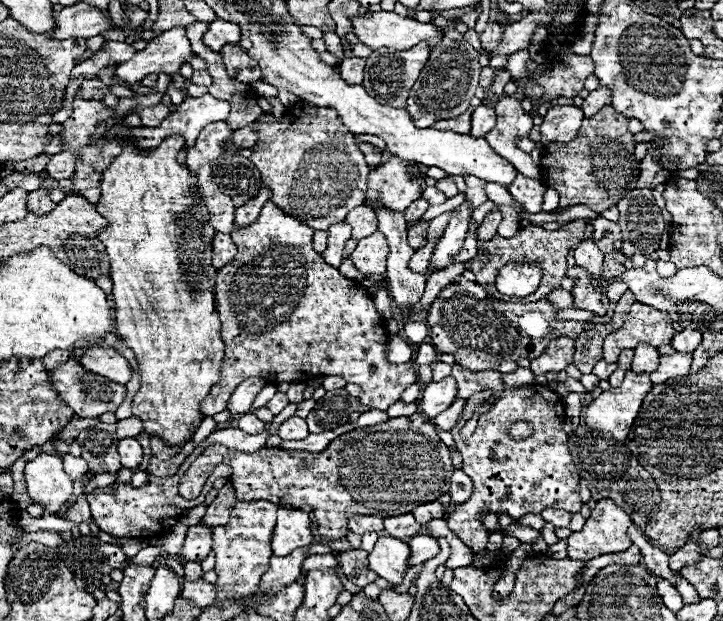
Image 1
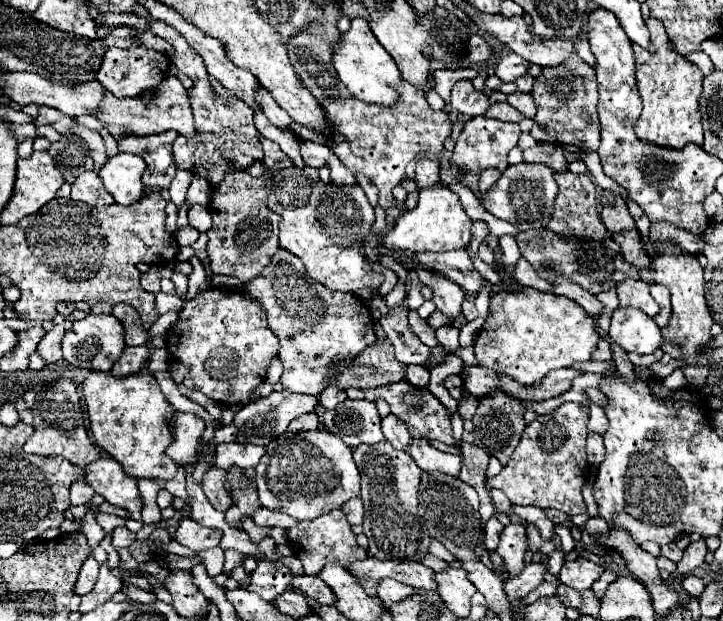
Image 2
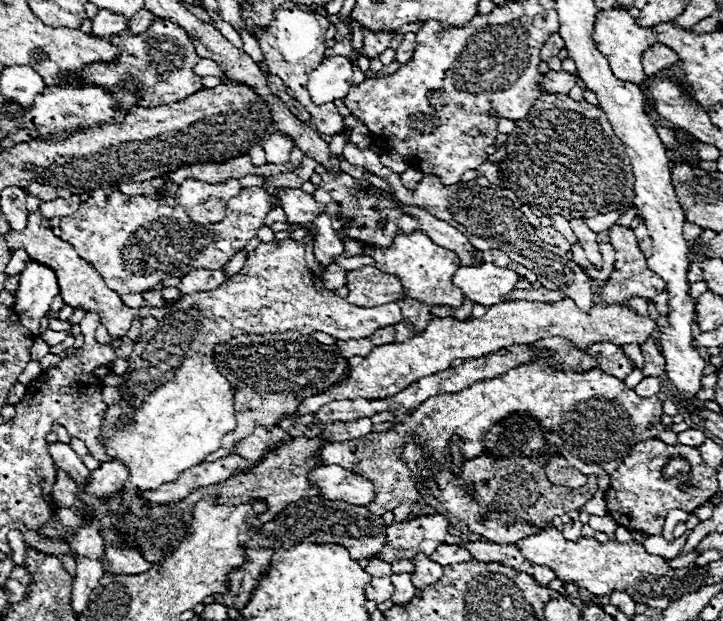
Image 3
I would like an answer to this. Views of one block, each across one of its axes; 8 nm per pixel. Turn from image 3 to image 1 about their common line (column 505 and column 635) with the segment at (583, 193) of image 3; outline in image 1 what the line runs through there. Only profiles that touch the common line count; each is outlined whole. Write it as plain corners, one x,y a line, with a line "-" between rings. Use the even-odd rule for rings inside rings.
612,106
600,108
596,116
584,118
582,128
570,144
548,144
542,148
542,180
560,192
560,208
586,204
594,212
612,208
628,190
636,188
640,160
634,158
634,140
628,132
628,118

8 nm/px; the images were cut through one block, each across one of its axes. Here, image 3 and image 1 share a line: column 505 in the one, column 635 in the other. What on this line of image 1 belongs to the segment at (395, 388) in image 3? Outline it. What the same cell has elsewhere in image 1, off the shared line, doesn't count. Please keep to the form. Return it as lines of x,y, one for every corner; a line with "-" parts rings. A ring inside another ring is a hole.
634,302
624,326
604,340
604,360
618,362
618,356
626,348
636,348
636,344
650,344
654,348
670,344
674,336
672,320
666,312

